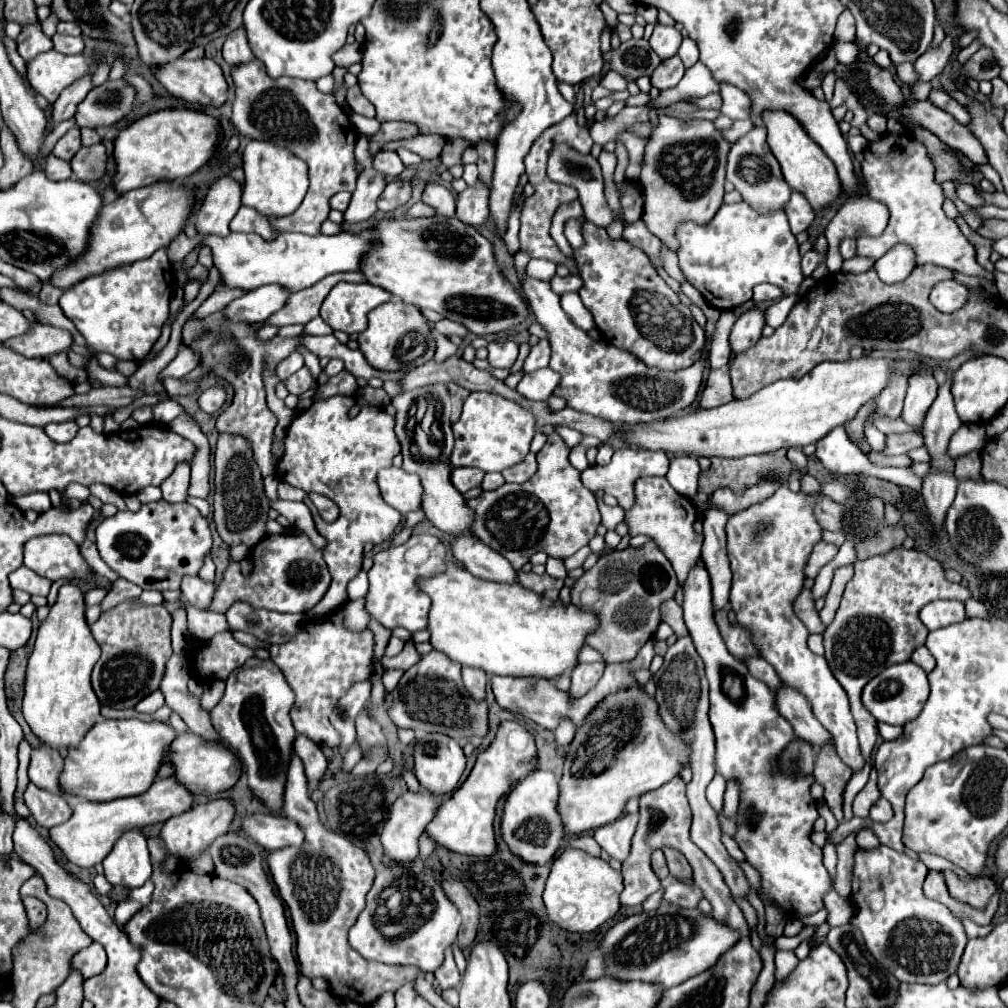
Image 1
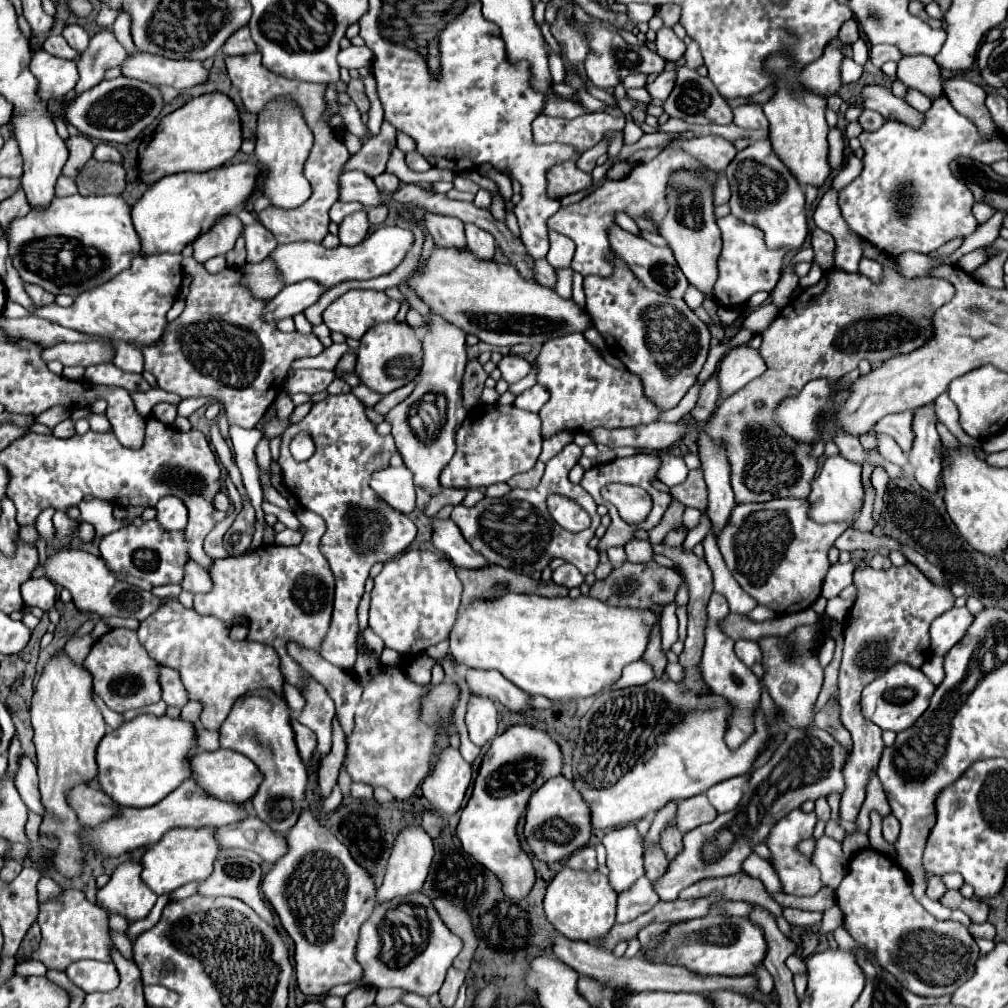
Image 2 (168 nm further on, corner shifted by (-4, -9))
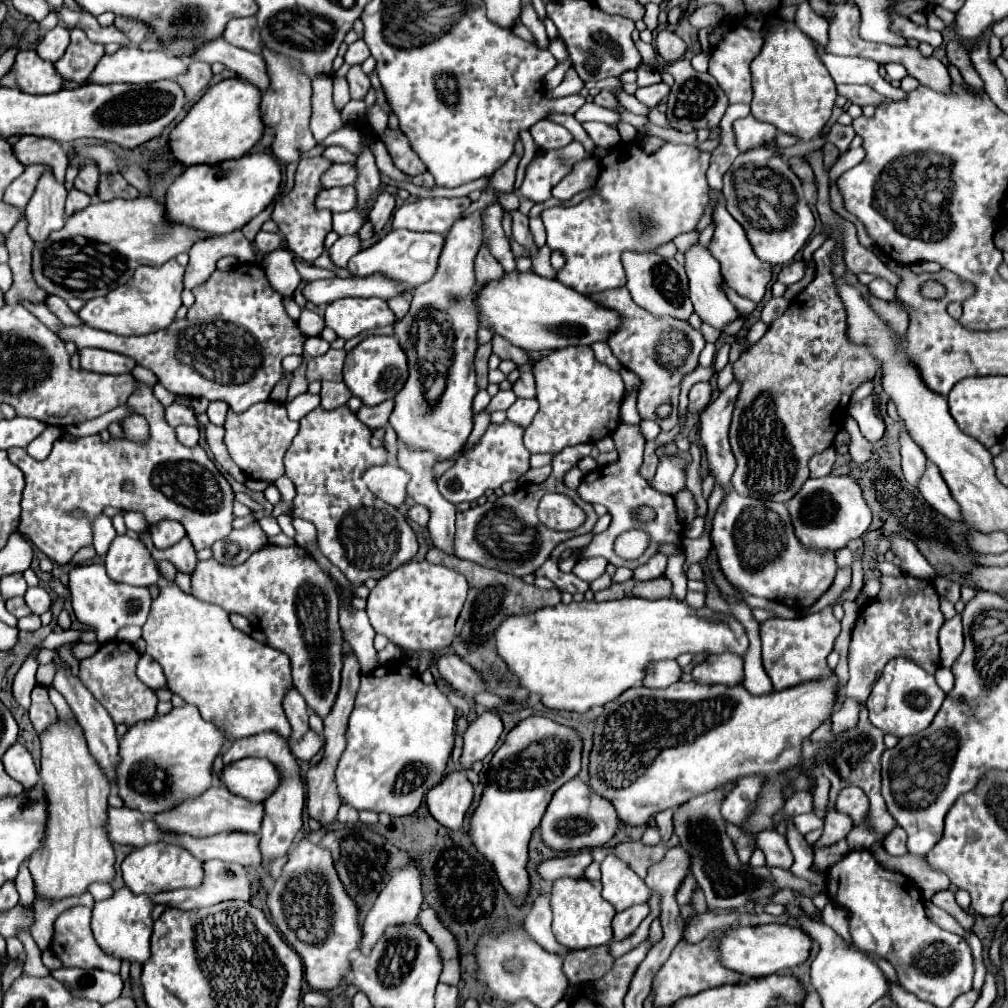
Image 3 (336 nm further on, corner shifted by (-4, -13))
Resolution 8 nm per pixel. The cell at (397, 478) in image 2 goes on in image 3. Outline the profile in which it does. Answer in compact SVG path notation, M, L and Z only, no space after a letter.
M393 464L373 466L363 474L363 480L377 498L381 498L383 502L395 508L399 508L407 498L409 474L399 466L393 466Z

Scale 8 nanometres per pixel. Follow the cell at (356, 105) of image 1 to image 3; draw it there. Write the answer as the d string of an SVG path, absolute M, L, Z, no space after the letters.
M353 66L347 74L347 82L349 82L349 88L351 88L351 98L353 100L363 100L367 96L367 92L371 90L371 84L369 84L369 78L363 74L361 66Z

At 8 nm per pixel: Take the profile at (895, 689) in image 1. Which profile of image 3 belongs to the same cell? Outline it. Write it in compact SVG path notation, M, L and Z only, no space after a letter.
M893 658L883 668L867 698L869 722L881 728L885 734L893 734L897 738L913 736L927 728L927 724L931 724L931 720L943 704L943 698L945 692L937 686L931 674L923 672L923 668L919 668L915 662L907 658Z

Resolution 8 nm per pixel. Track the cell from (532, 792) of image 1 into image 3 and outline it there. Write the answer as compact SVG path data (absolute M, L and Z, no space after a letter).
M579 778L569 780L563 784L551 798L541 824L539 824L539 834L541 840L547 848L557 850L557 852L579 852L583 848L597 848L603 846L605 842L611 840L619 826L619 820L615 816L615 810L611 804L603 802L601 796L595 796L591 788L587 788L585 782Z

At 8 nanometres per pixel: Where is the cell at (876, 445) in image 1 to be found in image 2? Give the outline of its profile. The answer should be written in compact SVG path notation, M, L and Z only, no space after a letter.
M899 412L899 414L889 414L883 420L879 420L875 424L877 432L889 434L903 450L903 454L907 454L913 446L913 412Z

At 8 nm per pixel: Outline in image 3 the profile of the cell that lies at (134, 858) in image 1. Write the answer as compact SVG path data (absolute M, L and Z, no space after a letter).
M119 888L113 892L111 898L99 900L93 906L93 916L91 916L91 930L95 934L95 940L101 948L107 952L119 956L121 960L137 960L145 962L149 958L149 938L153 932L153 902L149 894L139 894L135 896L129 888Z

